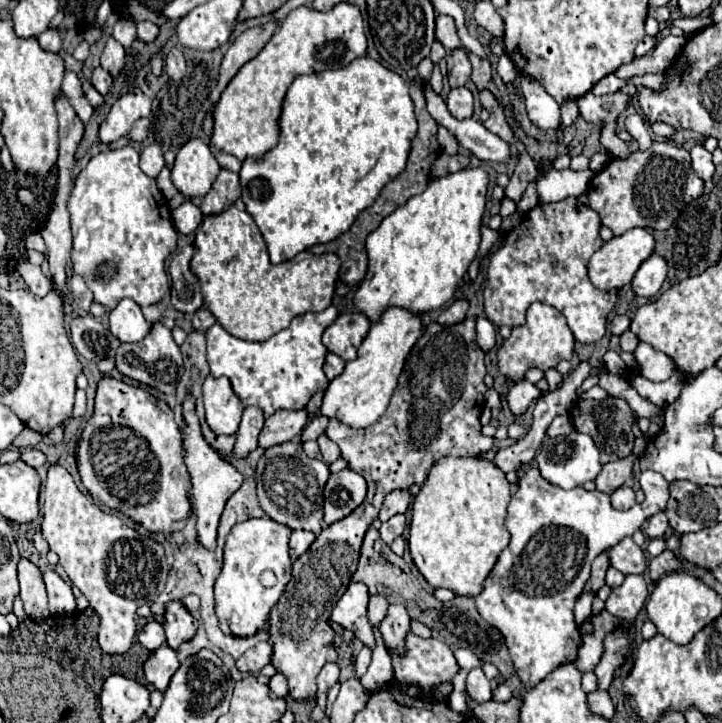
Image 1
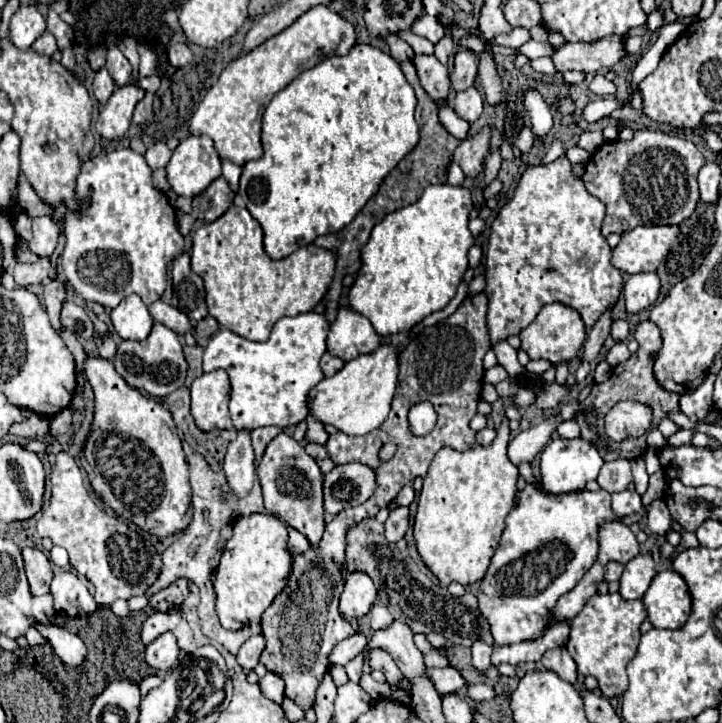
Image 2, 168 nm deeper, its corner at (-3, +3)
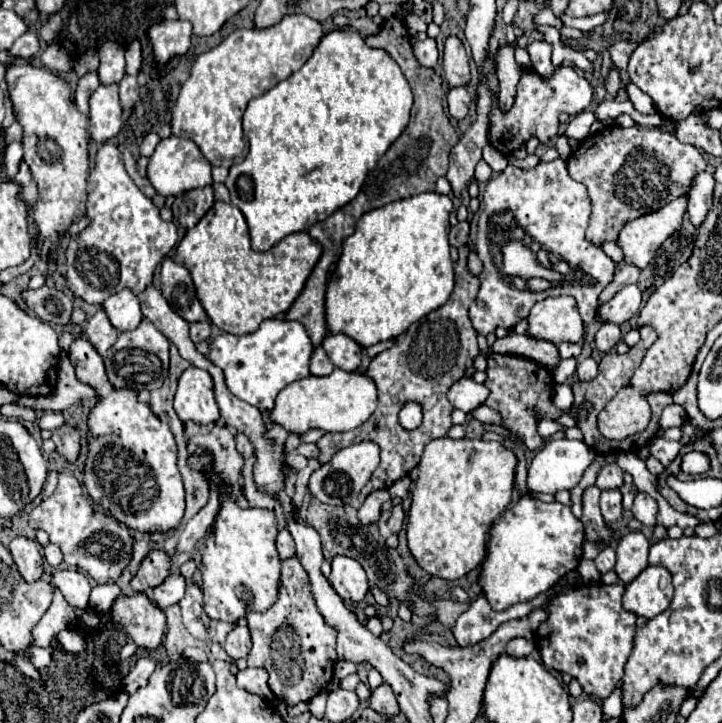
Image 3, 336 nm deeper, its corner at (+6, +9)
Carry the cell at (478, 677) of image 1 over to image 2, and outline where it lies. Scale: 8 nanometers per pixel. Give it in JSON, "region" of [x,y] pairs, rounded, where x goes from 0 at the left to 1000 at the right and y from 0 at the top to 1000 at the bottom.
{"region":[[[659,885],[654,891],[654,918],[659,927],[673,927],[679,924],[679,907],[681,907],[681,893],[668,888],[668,885]]]}

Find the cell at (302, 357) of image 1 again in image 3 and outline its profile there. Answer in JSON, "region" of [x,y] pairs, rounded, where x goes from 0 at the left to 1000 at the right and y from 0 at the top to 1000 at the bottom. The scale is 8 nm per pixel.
{"region":[[[398,440],[364,443],[359,456],[339,465],[303,462],[289,473],[287,495],[303,506],[312,517],[312,528],[320,545],[337,556],[373,570],[381,562],[381,548],[403,528],[428,520],[428,501],[434,490],[434,476],[417,445]]]}

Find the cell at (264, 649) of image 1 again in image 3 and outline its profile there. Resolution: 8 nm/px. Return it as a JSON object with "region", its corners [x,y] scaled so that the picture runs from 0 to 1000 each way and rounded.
{"region":[[[334,855],[325,869],[317,874],[314,885],[312,885],[312,893],[314,905],[323,910],[323,913],[331,913],[331,910],[342,910],[345,905],[345,896],[348,896],[348,880],[345,880],[345,869],[342,869],[342,858]]]}

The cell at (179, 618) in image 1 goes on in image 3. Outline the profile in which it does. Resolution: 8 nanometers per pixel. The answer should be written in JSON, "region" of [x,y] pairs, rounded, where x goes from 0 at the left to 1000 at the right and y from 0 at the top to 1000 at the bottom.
{"region":[[[212,761],[206,766],[206,772],[201,772],[201,777],[195,780],[195,788],[190,791],[190,797],[181,802],[181,813],[187,819],[201,819],[206,813],[217,813],[220,808],[229,805],[229,799],[237,794],[237,788],[240,788],[237,769],[231,769],[223,761]]]}

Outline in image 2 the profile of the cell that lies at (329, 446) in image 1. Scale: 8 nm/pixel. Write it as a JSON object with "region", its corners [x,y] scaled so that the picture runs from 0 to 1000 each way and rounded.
{"region":[[[432,575],[429,578],[424,578],[424,584],[427,584],[427,595],[424,595],[424,611],[438,611],[438,614],[449,614],[452,609],[454,609],[454,600],[452,600],[452,595],[449,595],[449,589],[440,584],[440,581],[435,581]]]}

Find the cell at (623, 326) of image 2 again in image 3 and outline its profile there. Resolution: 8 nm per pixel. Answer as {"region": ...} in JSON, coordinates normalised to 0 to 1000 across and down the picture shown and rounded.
{"region":[[[838,445],[827,465],[824,465],[824,479],[832,484],[832,487],[843,487],[846,481],[852,481],[852,476],[860,470],[860,456],[855,448],[849,445]]]}

